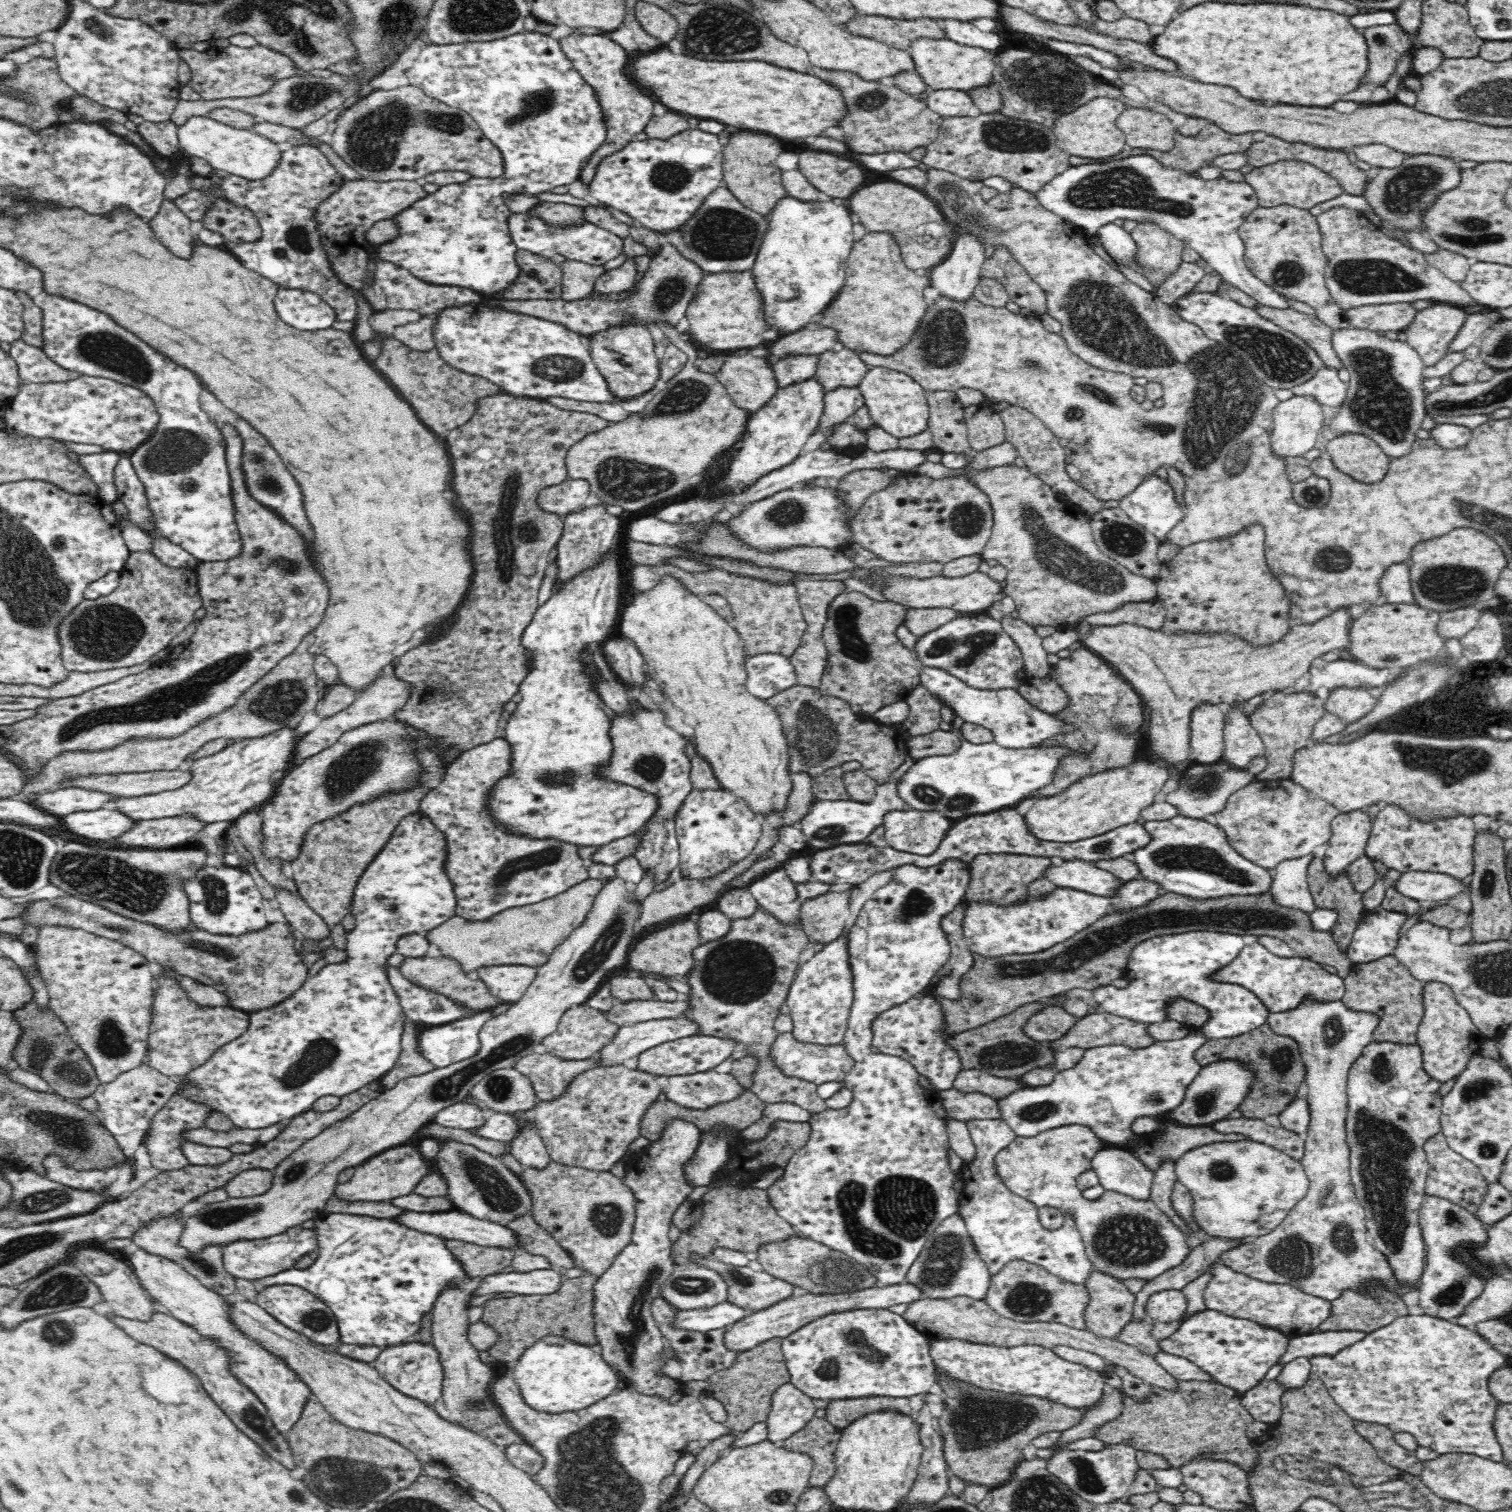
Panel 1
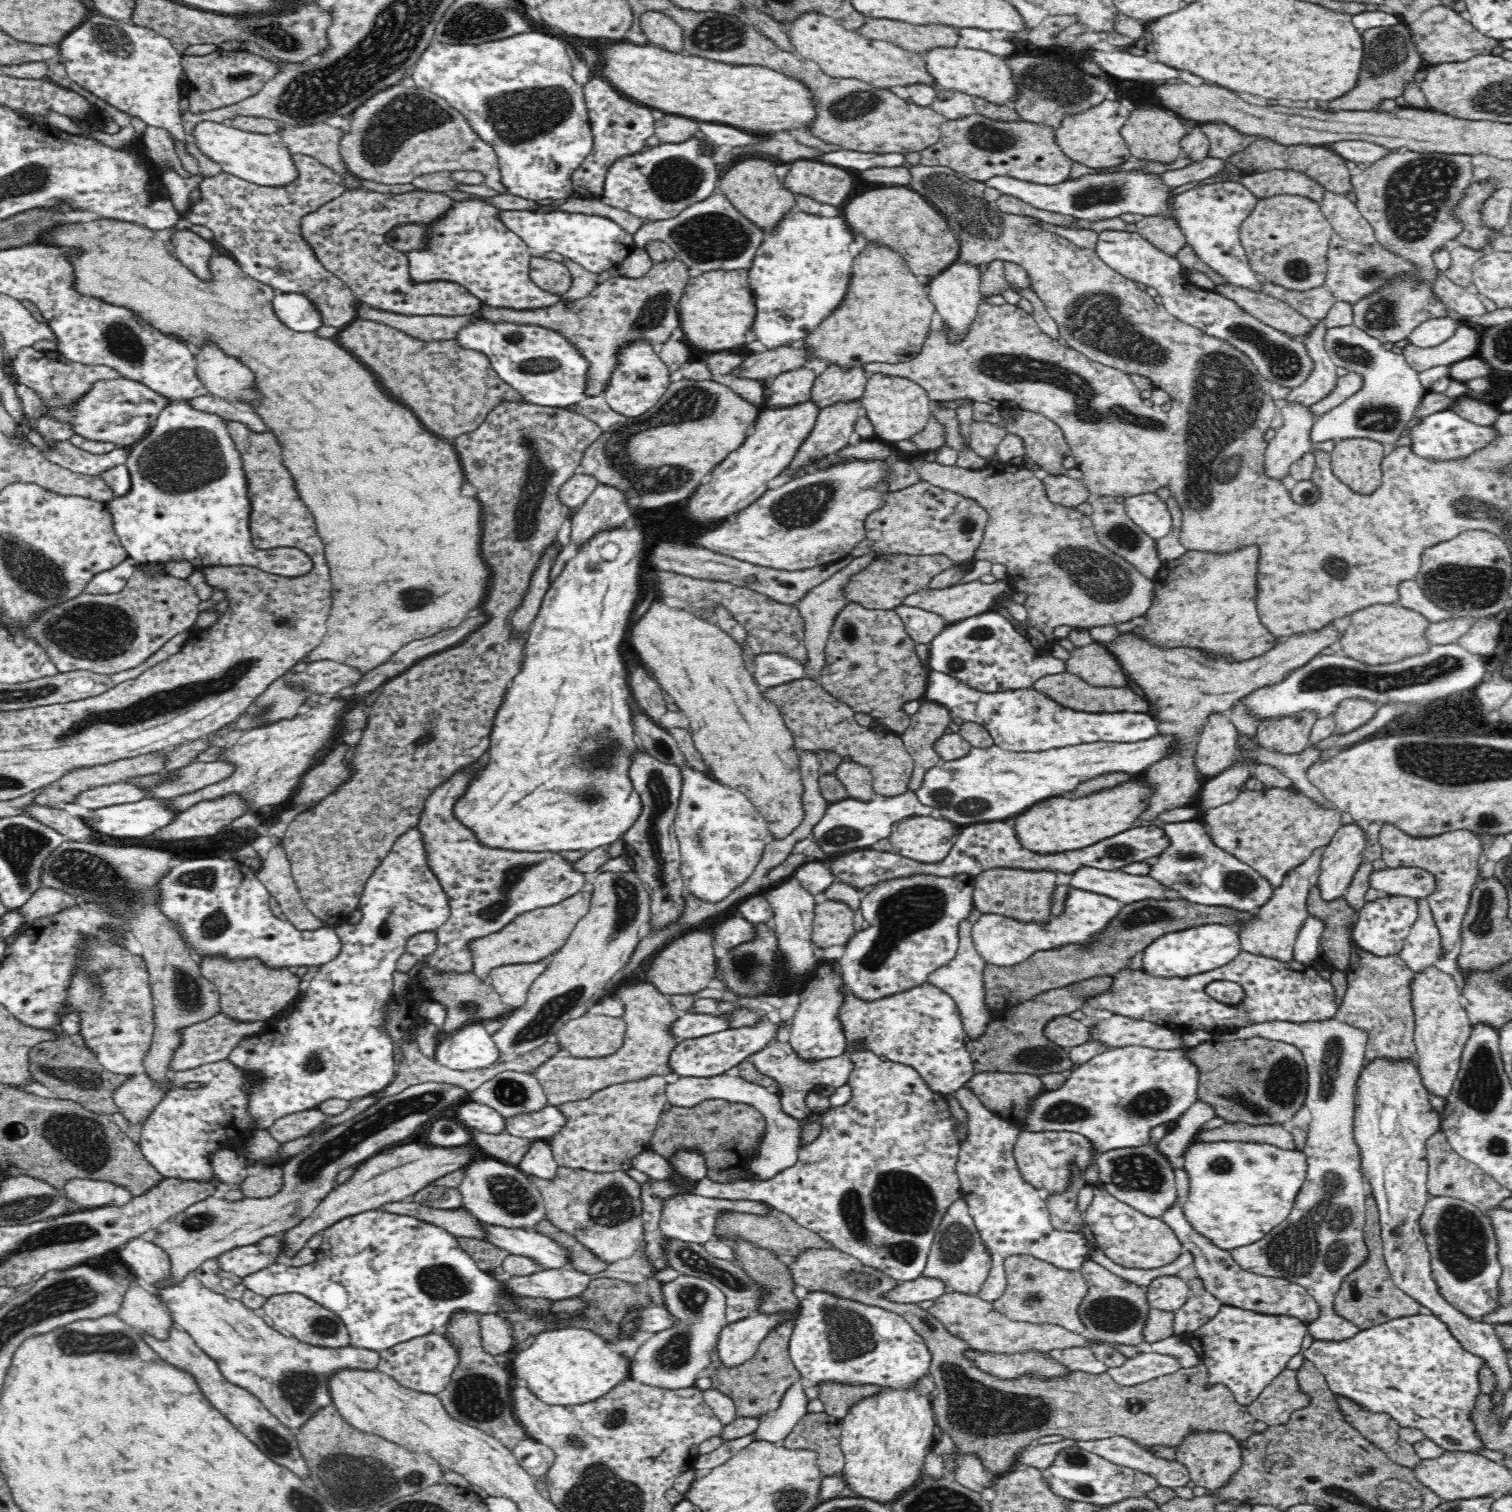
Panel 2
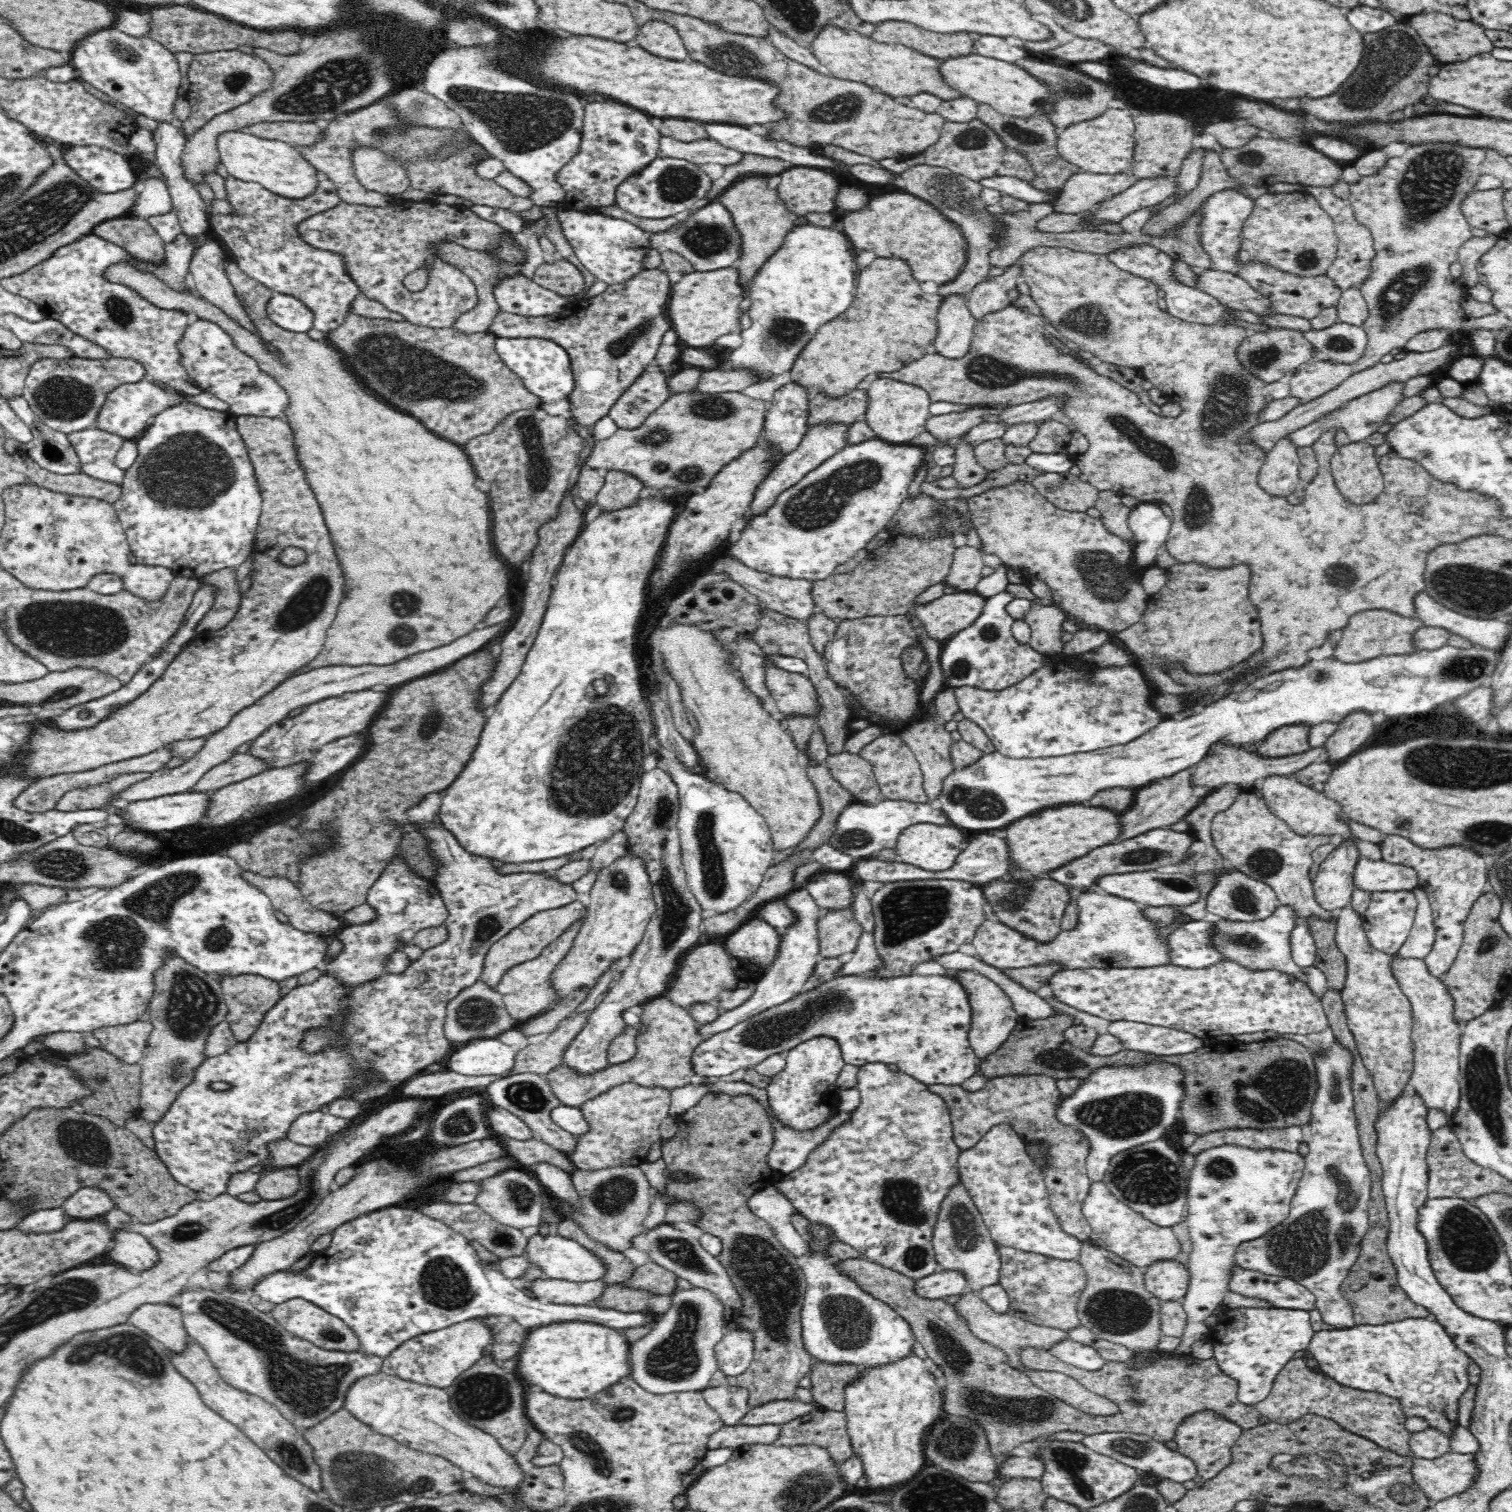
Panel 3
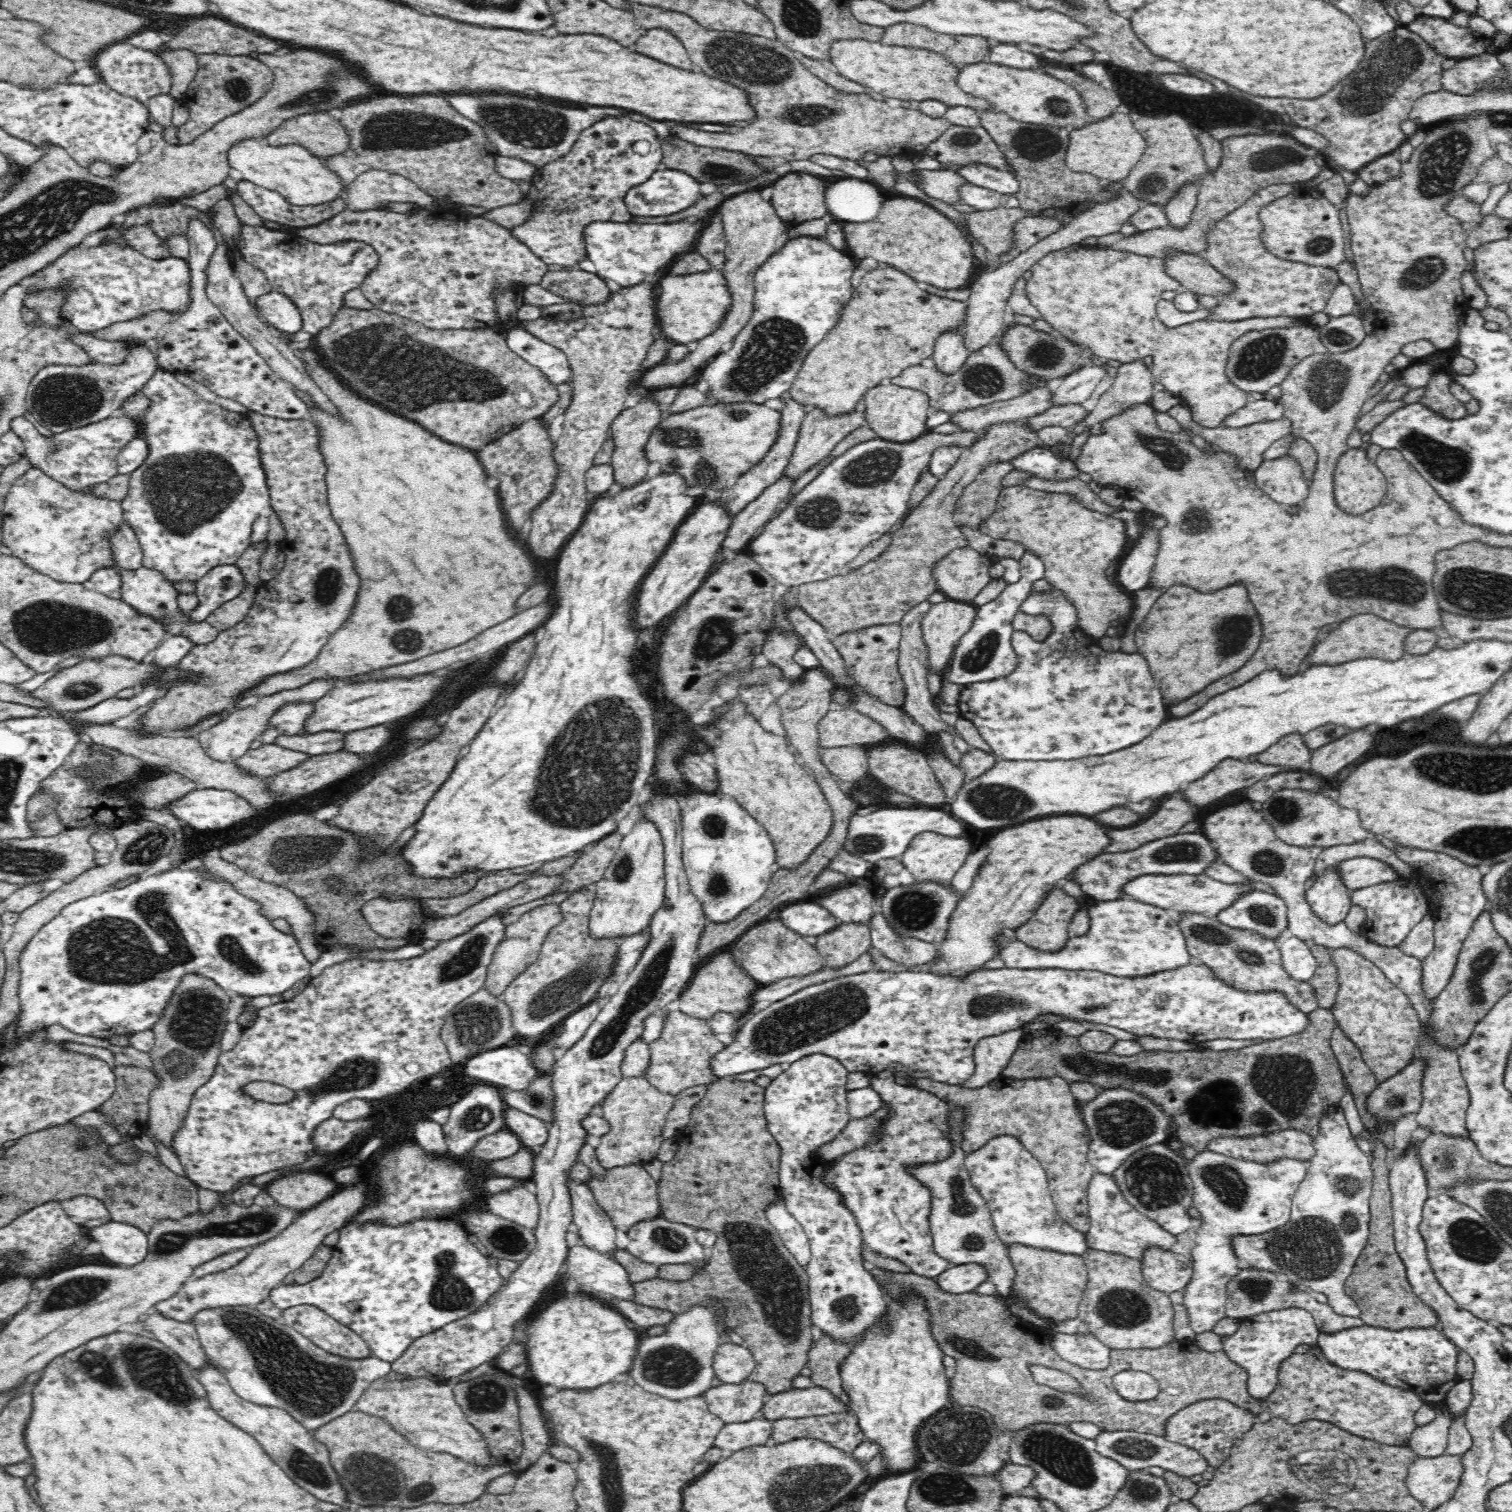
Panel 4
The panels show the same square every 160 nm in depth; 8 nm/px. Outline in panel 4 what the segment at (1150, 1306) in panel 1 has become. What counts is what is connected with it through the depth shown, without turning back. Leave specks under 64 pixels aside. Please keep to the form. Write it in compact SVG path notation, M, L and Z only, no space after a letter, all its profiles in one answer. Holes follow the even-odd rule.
M1150 1246L1141 1259L1141 1272L1148 1286L1167 1293L1178 1292L1192 1279L1193 1258Z

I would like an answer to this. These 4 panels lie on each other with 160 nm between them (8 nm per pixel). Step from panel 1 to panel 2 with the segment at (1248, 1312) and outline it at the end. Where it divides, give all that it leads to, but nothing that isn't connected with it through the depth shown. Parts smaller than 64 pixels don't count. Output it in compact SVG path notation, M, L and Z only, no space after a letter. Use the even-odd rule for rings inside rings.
M1196 1101L1178 1120L1176 1127L1157 1144L1159 1151L1166 1156L1174 1169L1184 1166L1184 1153L1201 1130L1202 1124L1214 1118L1210 1105ZM1174 1204L1173 1207L1170 1207L1163 1214L1162 1219L1175 1232L1183 1249L1192 1254L1193 1264L1205 1289L1216 1296L1222 1305L1236 1306L1262 1314L1290 1315L1302 1319L1302 1322L1308 1325L1318 1318L1320 1308L1304 1287L1284 1278L1261 1276L1243 1270L1233 1260L1231 1252L1218 1249L1208 1238L1204 1238L1198 1234L1198 1231L1194 1231L1194 1227L1186 1220L1183 1209L1178 1205Z

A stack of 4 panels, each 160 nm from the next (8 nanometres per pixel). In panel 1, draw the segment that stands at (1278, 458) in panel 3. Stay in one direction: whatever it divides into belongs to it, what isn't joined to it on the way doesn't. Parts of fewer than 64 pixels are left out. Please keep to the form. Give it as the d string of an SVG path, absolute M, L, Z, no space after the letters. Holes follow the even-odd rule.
M1294 395L1288 400L1279 401L1273 411L1273 428L1270 436L1272 453L1285 459L1300 457L1316 446L1316 438L1324 426L1322 405L1311 396Z

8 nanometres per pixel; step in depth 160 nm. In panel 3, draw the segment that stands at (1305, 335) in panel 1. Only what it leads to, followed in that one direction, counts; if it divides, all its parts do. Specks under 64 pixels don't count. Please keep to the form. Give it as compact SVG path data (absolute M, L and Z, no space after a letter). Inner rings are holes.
M1216 268L1197 269L1196 288L1221 302L1225 307L1248 311L1259 317L1272 315L1269 302L1242 278L1232 272L1224 272Z

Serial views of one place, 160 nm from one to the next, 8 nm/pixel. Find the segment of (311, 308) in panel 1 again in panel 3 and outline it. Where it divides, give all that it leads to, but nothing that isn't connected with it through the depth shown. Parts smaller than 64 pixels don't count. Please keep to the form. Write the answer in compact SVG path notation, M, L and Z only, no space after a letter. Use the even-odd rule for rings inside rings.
M273 292L273 298L266 306L268 318L285 331L307 333L312 329L313 314L292 296Z

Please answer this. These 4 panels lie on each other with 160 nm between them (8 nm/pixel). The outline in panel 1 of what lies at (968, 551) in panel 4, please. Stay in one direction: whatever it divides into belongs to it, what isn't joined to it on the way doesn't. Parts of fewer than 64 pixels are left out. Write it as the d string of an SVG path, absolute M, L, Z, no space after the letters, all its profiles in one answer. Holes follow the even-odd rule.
M926 461L911 469L910 472L934 480L951 479L962 475L966 481L972 481L972 485L986 493L993 510L993 527L989 541L982 549L980 556L983 561L996 560L1006 567L1004 591L1007 596L1013 598L1017 611L1020 613L1019 618L1030 626L1034 628L1036 626L1075 627L1091 614L1112 612L1128 603L1148 602L1157 598L1155 580L1138 576L1125 566L1106 557L1094 540L1089 523L1090 516L1059 500L1053 488L1032 474L1026 466L1020 468L1012 464L967 470L967 466L950 469L941 462Z

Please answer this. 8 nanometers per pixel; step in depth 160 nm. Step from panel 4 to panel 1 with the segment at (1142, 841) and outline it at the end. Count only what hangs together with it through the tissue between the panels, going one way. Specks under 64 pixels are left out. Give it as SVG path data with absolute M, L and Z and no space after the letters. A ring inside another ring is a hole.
M1342 608L1342 610L1336 610L1330 614L1330 616L1321 618L1317 620L1314 624L1292 624L1288 634L1285 634L1285 637L1282 638L1281 641L1275 642L1273 645L1268 645L1265 647L1253 647L1252 645L1248 645L1246 641L1238 637L1234 637L1234 635L1230 633L1220 633L1217 635L1196 635L1190 633L1184 633L1182 635L1170 635L1168 633L1164 633L1162 630L1152 630L1147 629L1143 626L1138 626L1135 624L1121 624L1116 626L1097 626L1092 629L1092 632L1089 632L1084 638L1080 638L1083 643L1082 646L1093 650L1095 653L1103 657L1106 662L1108 662L1116 672L1120 674L1130 686L1133 686L1133 689L1142 697L1145 702L1145 707L1148 708L1148 712L1150 712L1150 724L1149 724L1149 745L1147 747L1148 755L1152 762L1162 763L1165 768L1174 774L1174 777L1178 777L1179 782L1186 776L1186 772L1191 766L1194 766L1195 763L1192 760L1192 756L1190 754L1190 735L1191 735L1191 716L1193 710L1202 703L1208 703L1213 705L1221 705L1223 707L1228 706L1229 704L1234 703L1242 703L1244 701L1250 700L1250 698L1254 698L1257 694L1264 694L1272 690L1272 692L1278 691L1288 691L1290 688L1294 687L1296 680L1301 678L1306 672L1309 672L1309 667L1311 666L1311 662L1322 654L1326 654L1326 652L1330 651L1340 651L1342 649L1346 649L1348 646L1349 636L1349 628L1350 622L1353 622L1353 619L1348 615L1348 610L1346 608Z

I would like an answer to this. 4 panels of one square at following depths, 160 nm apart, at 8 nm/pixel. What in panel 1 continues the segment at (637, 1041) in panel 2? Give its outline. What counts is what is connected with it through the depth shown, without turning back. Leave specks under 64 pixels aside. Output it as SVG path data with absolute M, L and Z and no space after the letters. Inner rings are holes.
M620 975L612 976L607 984L614 999L629 1003L630 1001L645 1001L655 999L654 991L646 984L642 975ZM546 1052L525 1056L514 1068L532 1081L540 1101L551 1101L567 1091L573 1078L602 1065L594 1056L584 1060L564 1060Z

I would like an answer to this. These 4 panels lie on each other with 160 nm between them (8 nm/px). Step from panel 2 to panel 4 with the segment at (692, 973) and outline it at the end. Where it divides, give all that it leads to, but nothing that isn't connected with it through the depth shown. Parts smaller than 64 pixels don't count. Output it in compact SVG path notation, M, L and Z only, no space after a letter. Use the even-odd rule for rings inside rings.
M718 952L704 964L700 964L679 998L678 1008L688 1016L706 1020L716 1013L748 1015L753 1010L753 994L760 988L759 985L739 966L732 953Z

